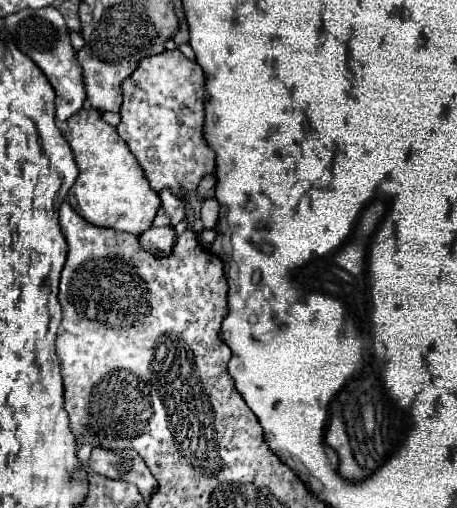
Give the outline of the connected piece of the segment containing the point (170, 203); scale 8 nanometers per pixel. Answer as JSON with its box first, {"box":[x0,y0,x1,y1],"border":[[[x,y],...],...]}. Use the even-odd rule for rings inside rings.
{"box":[159,189,185,227],"border":[[[169,189],[159,193],[161,197],[161,209],[167,213],[167,217],[171,219],[171,227],[175,227],[179,221],[183,221],[185,211],[183,211],[183,201],[179,201]]]}

